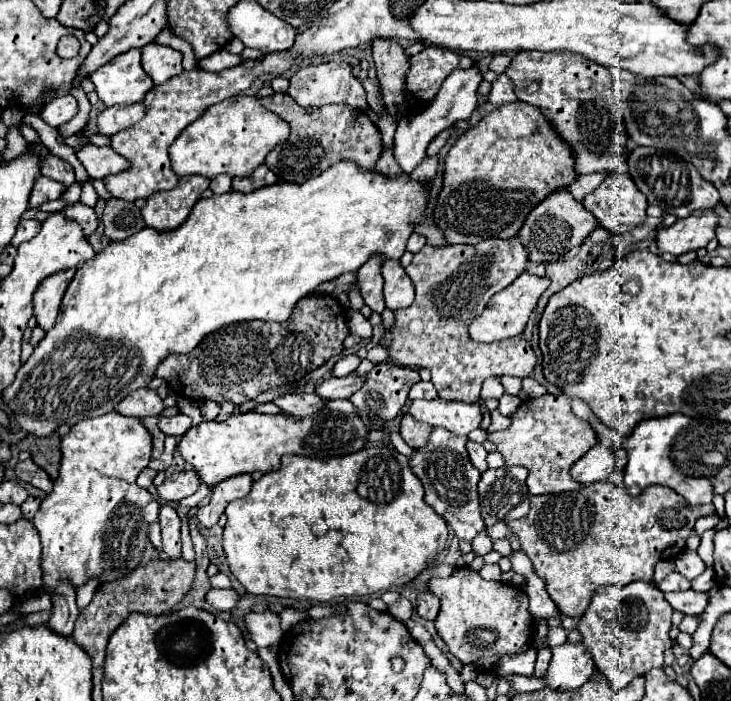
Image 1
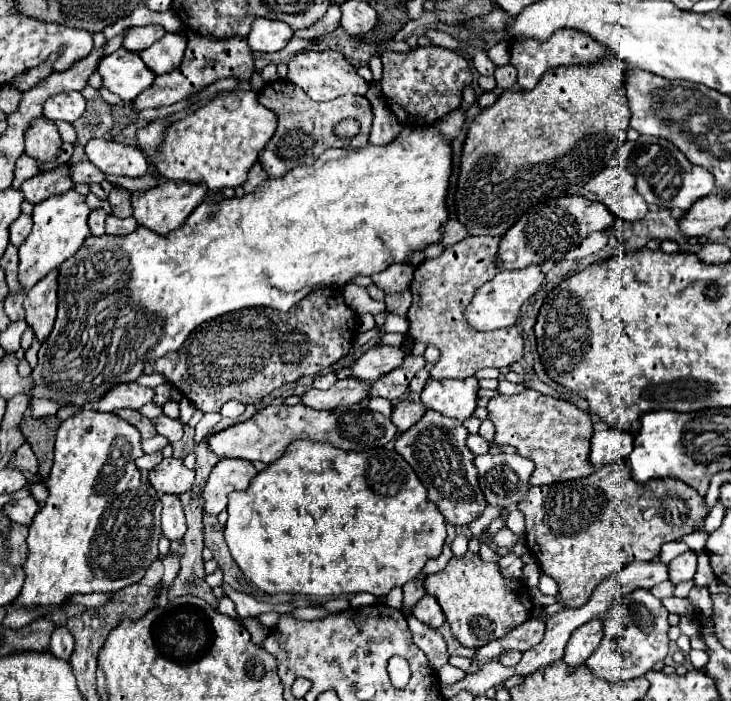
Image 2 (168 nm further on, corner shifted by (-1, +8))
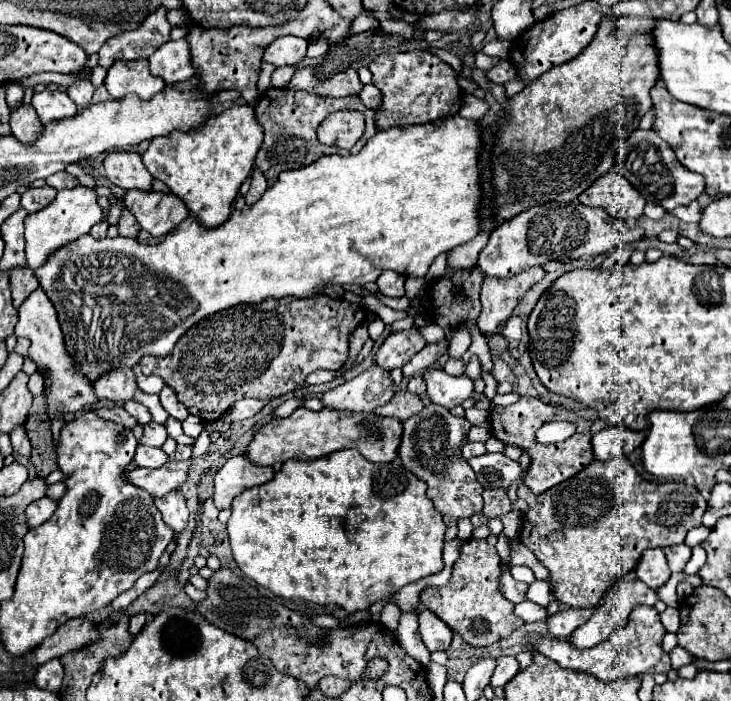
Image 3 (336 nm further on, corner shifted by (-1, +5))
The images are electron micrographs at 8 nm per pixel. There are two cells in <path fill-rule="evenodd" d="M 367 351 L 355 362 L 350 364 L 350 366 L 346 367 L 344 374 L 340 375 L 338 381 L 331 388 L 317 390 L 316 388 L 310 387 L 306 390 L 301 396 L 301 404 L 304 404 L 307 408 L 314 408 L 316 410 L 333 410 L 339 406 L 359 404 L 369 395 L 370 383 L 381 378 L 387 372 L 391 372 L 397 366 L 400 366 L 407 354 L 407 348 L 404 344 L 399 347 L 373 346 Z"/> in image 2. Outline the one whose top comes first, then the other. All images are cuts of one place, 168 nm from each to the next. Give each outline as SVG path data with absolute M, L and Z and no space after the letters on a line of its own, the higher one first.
M404 344L399 347L373 346L367 351L346 367L343 376L372 383L400 366L407 354L407 348Z
M340 375L338 381L327 390L310 387L302 394L301 404L316 410L333 410L339 406L359 404L369 395L369 387L368 382Z

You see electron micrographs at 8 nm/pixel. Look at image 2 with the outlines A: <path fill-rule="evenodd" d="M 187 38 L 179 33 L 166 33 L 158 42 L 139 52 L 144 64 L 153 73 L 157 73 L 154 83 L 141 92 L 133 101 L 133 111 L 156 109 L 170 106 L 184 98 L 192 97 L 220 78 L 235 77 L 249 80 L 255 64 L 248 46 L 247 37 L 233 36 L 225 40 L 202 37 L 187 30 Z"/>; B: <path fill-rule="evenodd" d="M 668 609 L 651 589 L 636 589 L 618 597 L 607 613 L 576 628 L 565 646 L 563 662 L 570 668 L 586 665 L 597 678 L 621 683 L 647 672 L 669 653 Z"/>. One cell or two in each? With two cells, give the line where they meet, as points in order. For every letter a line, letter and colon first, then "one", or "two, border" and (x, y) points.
A: two, border (187, 38), (180, 63), (173, 70), (158, 74)
B: two, border (598, 618), (602, 626), (602, 637), (585, 660), (585, 664)

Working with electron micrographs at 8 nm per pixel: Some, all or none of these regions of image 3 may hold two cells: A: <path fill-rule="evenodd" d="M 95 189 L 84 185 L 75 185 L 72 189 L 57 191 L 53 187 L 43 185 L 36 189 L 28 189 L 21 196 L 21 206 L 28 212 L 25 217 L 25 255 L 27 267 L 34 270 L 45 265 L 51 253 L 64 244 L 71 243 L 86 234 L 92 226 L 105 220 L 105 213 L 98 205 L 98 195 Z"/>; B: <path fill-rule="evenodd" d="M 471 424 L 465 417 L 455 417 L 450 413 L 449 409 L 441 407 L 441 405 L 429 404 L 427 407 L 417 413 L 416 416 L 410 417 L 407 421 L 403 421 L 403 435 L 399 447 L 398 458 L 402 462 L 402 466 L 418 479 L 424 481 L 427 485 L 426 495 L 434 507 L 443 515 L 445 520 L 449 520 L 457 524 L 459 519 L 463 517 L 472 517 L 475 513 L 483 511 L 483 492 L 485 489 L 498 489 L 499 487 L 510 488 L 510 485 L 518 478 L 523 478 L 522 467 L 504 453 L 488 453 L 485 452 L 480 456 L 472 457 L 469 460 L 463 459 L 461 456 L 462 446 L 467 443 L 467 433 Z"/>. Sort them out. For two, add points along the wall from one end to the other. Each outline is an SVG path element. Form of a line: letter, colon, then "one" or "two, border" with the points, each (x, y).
A: two, border (58, 191), (49, 203), (36, 212), (28, 214)
B: two, border (468, 460), (467, 463), (472, 469), (477, 482), (483, 488)

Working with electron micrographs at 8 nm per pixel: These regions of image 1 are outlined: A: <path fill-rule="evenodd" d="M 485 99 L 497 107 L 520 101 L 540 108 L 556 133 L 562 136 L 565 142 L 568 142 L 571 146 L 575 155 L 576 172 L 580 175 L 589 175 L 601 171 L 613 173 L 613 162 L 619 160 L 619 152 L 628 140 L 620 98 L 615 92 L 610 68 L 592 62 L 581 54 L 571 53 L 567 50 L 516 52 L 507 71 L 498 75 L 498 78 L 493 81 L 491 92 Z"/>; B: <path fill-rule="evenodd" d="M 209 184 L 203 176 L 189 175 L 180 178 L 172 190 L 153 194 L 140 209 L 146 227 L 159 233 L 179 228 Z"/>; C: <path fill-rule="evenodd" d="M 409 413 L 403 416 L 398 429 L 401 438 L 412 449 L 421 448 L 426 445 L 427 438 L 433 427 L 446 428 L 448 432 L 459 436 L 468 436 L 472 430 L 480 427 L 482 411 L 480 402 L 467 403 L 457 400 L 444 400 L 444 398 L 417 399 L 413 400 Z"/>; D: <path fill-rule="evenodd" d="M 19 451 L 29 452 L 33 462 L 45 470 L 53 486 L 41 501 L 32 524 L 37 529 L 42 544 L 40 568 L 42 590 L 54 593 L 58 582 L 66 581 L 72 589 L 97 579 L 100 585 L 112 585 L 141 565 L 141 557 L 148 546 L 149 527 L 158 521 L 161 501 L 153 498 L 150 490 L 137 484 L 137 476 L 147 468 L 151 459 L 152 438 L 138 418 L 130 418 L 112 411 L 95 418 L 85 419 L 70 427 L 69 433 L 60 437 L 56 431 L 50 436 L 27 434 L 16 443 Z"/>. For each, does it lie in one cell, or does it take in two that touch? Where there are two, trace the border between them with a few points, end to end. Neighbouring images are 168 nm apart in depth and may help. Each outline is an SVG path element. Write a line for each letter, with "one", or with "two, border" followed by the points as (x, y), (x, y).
A: two, border (506, 73), (513, 82), (514, 94), (518, 100)
B: one
C: two, border (409, 413), (417, 420), (426, 422), (432, 427)
D: two, border (62, 437), (58, 445), (60, 458), (58, 473), (54, 481)

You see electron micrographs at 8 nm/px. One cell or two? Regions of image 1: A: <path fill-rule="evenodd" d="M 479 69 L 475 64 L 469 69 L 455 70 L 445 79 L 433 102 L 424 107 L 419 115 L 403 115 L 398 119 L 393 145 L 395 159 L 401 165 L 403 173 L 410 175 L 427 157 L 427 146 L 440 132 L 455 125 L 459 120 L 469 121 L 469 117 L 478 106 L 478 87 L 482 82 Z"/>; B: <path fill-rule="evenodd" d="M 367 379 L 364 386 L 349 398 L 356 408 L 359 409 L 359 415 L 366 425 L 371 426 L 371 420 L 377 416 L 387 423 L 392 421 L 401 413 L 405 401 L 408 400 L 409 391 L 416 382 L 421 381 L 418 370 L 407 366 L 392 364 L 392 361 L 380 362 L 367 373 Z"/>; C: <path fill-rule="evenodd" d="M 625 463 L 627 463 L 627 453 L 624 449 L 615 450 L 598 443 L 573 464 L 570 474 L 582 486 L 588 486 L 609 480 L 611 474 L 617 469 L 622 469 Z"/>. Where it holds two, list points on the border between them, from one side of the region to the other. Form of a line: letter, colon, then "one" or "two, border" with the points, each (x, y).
A: one
B: one
C: one

